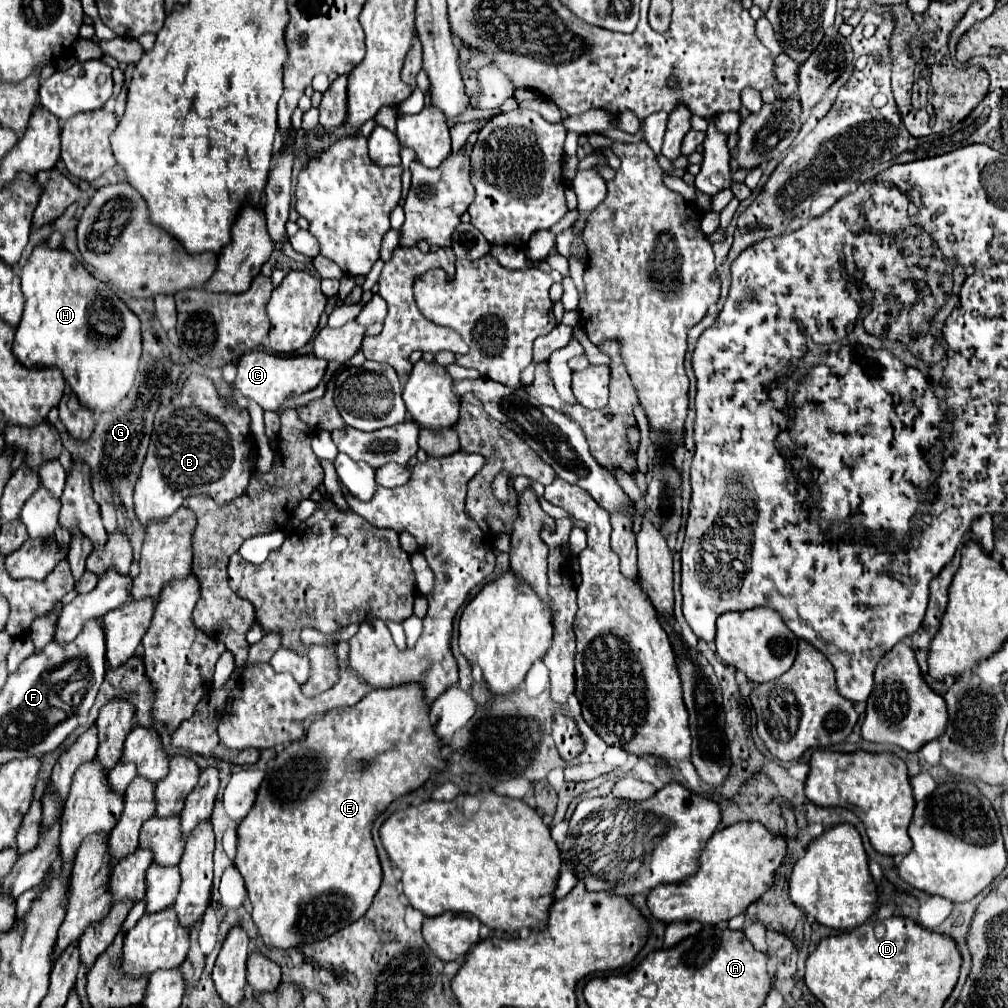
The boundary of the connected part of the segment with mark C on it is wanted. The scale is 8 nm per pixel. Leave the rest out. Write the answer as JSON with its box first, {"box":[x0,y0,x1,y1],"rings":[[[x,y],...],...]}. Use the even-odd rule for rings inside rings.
{"box":[233,350,327,410],"rings":[[[253,350],[241,356],[241,360],[237,362],[237,378],[233,382],[233,388],[241,392],[245,398],[255,400],[263,410],[279,410],[289,396],[301,396],[313,390],[321,382],[325,368],[327,368],[327,362],[315,356],[279,358],[263,350]]]}

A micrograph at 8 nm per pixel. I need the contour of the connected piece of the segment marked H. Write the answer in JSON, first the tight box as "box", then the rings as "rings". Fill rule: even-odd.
{"box":[13,244,141,412],"rings":[[[39,244],[29,262],[23,266],[21,288],[25,294],[25,312],[15,332],[13,354],[25,368],[59,368],[79,402],[89,410],[111,412],[129,394],[135,384],[141,358],[141,326],[139,318],[113,294],[103,282],[95,280],[83,264],[63,248]]]}

